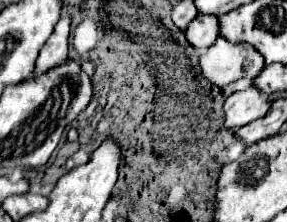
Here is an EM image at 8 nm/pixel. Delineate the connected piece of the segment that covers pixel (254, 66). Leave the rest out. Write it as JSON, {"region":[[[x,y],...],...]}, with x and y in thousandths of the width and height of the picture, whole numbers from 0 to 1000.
{"region":[[[756,171],[756,189],[700,243],[700,315],[721,360],[756,387],[791,387],[854,342],[895,342],[923,279],[889,216],[868,198],[798,198],[784,171]]]}

